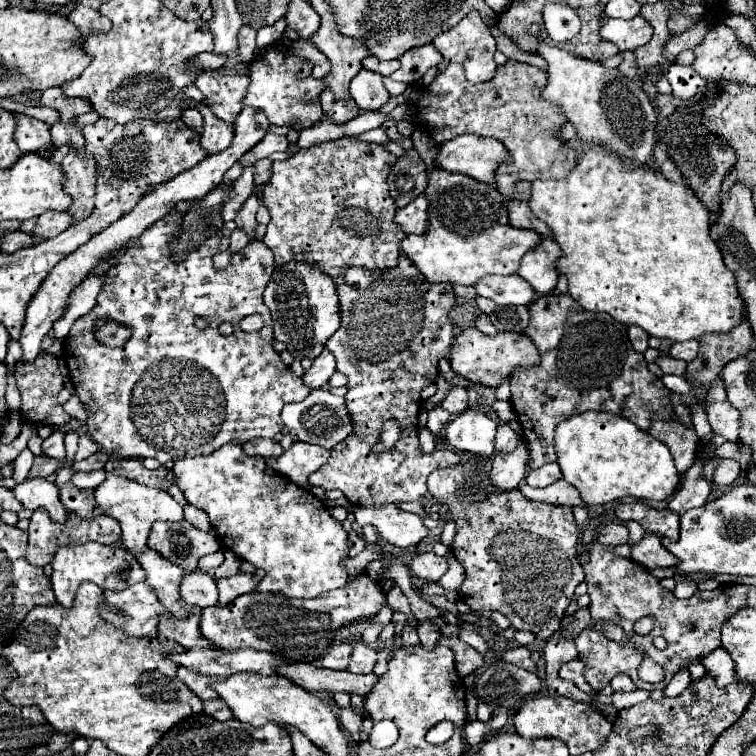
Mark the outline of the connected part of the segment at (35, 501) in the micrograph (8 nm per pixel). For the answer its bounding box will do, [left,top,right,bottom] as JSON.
[13,477,67,521]

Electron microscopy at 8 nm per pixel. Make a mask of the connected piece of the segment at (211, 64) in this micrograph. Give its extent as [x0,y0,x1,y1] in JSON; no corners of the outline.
[189,53,225,69]

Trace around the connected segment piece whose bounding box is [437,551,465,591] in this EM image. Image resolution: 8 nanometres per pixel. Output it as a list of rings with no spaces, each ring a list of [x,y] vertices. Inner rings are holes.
[[[451,551],[445,555],[445,561],[449,563],[449,569],[447,569],[447,573],[437,581],[437,585],[441,585],[441,587],[447,589],[447,591],[457,591],[459,585],[463,583],[463,577],[465,577],[463,567],[459,565],[459,561],[455,559],[455,555],[453,555]]]

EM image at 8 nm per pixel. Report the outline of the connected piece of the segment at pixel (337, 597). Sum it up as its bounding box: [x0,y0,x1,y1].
[201,573,385,663]

